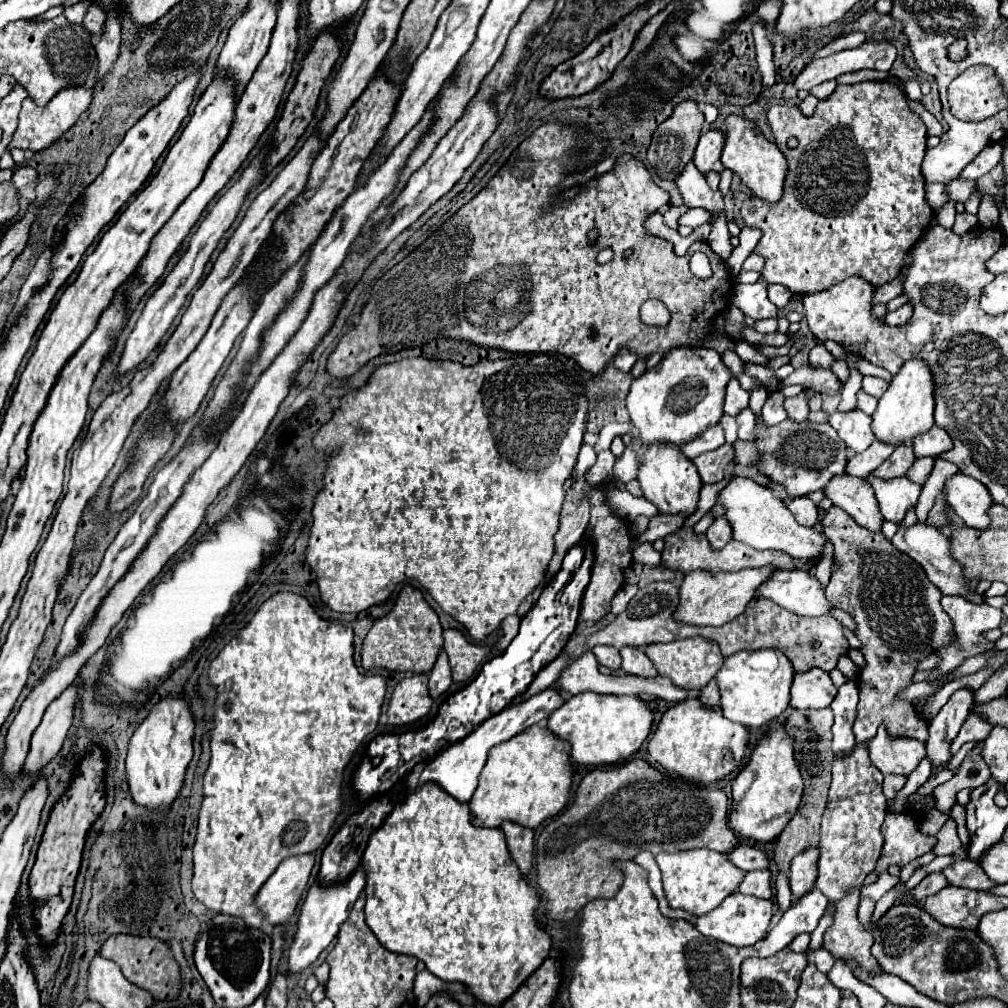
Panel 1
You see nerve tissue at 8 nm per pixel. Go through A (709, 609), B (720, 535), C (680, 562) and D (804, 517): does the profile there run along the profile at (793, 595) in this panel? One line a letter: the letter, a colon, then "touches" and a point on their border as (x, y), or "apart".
A: touches (761, 583)
B: apart
C: touches (794, 569)
D: apart

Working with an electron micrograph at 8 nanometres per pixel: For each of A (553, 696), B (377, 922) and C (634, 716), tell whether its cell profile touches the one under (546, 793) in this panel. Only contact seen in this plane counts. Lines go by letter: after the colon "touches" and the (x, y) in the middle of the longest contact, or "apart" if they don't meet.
A: touches (497, 745)
B: touches (477, 823)
C: touches (565, 740)

